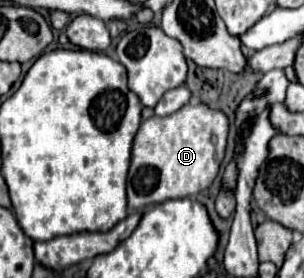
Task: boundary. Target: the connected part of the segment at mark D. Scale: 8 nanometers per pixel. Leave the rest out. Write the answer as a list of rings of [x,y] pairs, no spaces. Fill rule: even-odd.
[[[185,104],[171,116],[151,116],[143,120],[131,148],[131,166],[127,176],[129,210],[145,210],[151,204],[169,198],[195,196],[209,188],[225,156],[227,134],[227,116],[205,104]]]

